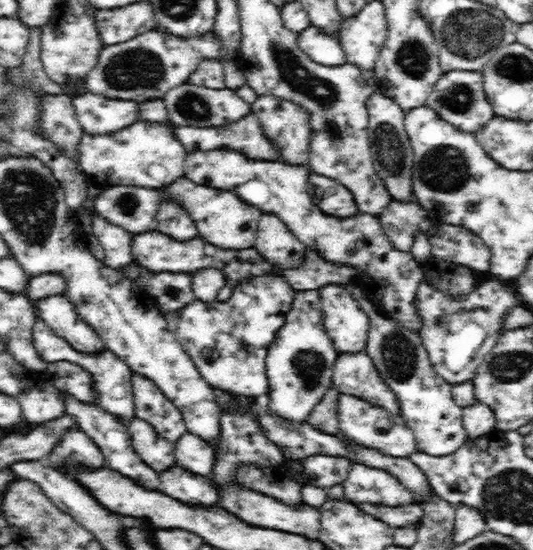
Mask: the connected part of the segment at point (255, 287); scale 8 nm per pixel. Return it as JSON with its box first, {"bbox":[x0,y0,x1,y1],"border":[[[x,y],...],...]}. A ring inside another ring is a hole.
{"bbox":[164,273,297,398],"border":[[[271,273],[251,277],[247,281],[232,285],[228,300],[218,302],[216,306],[204,306],[202,302],[190,302],[188,310],[182,308],[174,313],[164,314],[167,322],[166,328],[175,334],[176,340],[195,362],[202,378],[215,390],[230,391],[236,395],[256,398],[269,392],[268,375],[266,374],[268,346],[271,345],[276,333],[284,324],[285,314],[288,314],[296,292],[297,290],[293,289],[281,275]]]}

